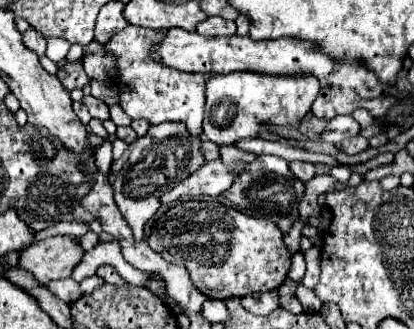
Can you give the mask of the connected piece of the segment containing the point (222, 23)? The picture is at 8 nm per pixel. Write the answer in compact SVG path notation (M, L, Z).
M218 16L206 18L196 26L196 32L202 36L232 36L236 32L236 24L230 20L222 20Z

